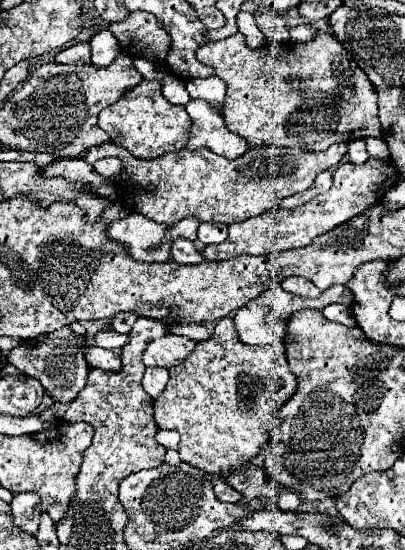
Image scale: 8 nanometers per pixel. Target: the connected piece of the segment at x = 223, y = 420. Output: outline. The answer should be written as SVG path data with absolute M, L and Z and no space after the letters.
M225 317L217 321L211 339L197 343L183 363L169 369L169 383L155 403L155 421L159 429L175 429L181 433L177 451L183 461L213 475L235 473L243 471L243 467L247 467L265 445L269 445L269 425L295 391L297 379L285 359L285 345L271 343L251 347L239 343L233 319Z

